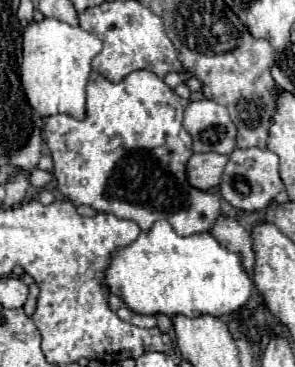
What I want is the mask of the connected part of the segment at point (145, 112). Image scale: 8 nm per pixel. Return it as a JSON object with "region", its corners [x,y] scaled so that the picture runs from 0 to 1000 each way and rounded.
{"region":[[[461,191],[407,223],[359,218],[339,196],[305,196],[292,234],[292,322],[264,327],[231,311],[163,316],[149,376],[183,436],[183,485],[197,518],[251,561],[292,556],[332,578],[461,605],[488,632],[529,599],[569,599],[610,643],[705,632],[746,589],[746,540],[719,523],[671,518],[637,501],[631,447],[651,414],[651,376],[617,349],[617,311],[644,272],[610,267],[522,196]]]}

